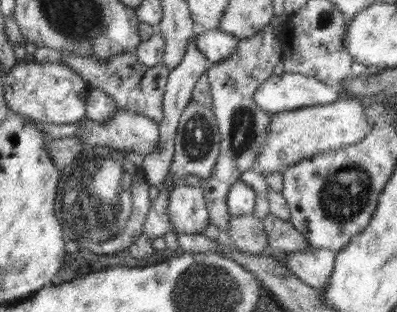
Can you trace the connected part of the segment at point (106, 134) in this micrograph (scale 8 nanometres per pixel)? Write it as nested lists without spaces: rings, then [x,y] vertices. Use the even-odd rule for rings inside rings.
[[[119,109],[104,123],[98,123],[88,118],[79,119],[78,122],[81,123],[81,128],[76,133],[77,137],[87,143],[89,148],[105,146],[109,149],[119,150],[121,153],[134,152],[144,157],[148,157],[152,153],[160,153],[157,144],[159,142],[157,123],[145,115]]]

